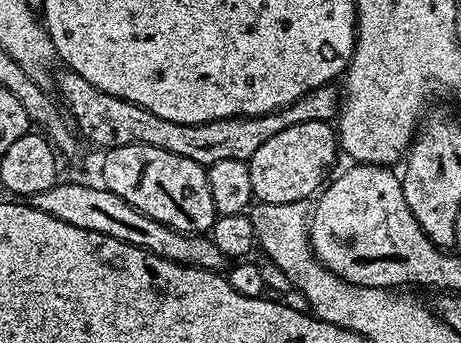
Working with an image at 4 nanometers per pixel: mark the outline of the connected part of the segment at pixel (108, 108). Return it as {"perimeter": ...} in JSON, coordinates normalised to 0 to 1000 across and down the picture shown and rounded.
{"perimeter":[[[141,204],[126,227],[124,257],[132,265],[130,294],[150,309],[148,329],[174,394],[182,405],[187,397],[206,429],[219,431],[217,437],[308,420],[362,437],[371,449],[388,449],[397,461],[414,461],[414,472],[432,472],[447,484],[484,472],[492,461],[536,472],[553,449],[553,437],[562,437],[570,414],[597,402],[605,379],[623,379],[623,367],[649,367],[677,350],[720,353],[735,324],[733,259],[729,268],[722,251],[707,251],[675,262],[640,297],[568,338],[503,338],[438,362],[399,362],[367,356],[362,344],[345,344],[345,332],[328,332],[328,321],[310,309],[286,303],[267,286],[249,286],[197,251],[197,239],[180,227],[180,216],[156,204]]]}

